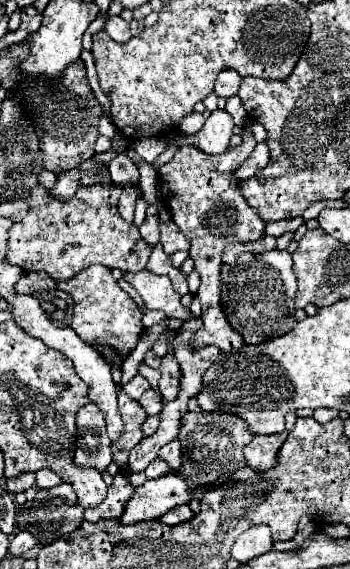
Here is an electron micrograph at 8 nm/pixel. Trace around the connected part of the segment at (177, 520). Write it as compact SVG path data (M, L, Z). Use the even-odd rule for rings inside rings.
M180 506L180 508L172 508L170 512L166 512L164 516L160 516L160 522L168 524L168 526L176 526L176 524L182 524L186 520L192 518L192 512L188 506Z

